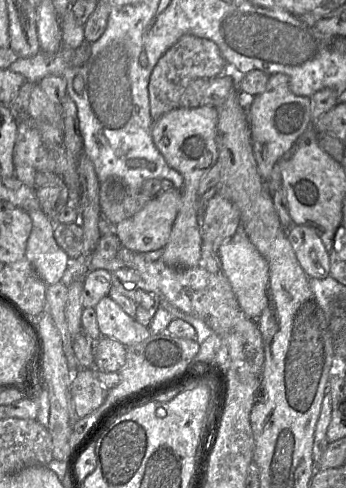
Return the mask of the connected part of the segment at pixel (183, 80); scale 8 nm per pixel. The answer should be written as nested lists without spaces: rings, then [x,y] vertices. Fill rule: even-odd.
[[[183,35],[158,60],[148,85],[150,115],[153,121],[179,107],[182,94],[195,79],[211,79],[227,71],[228,64],[218,46],[211,40],[195,35]]]

